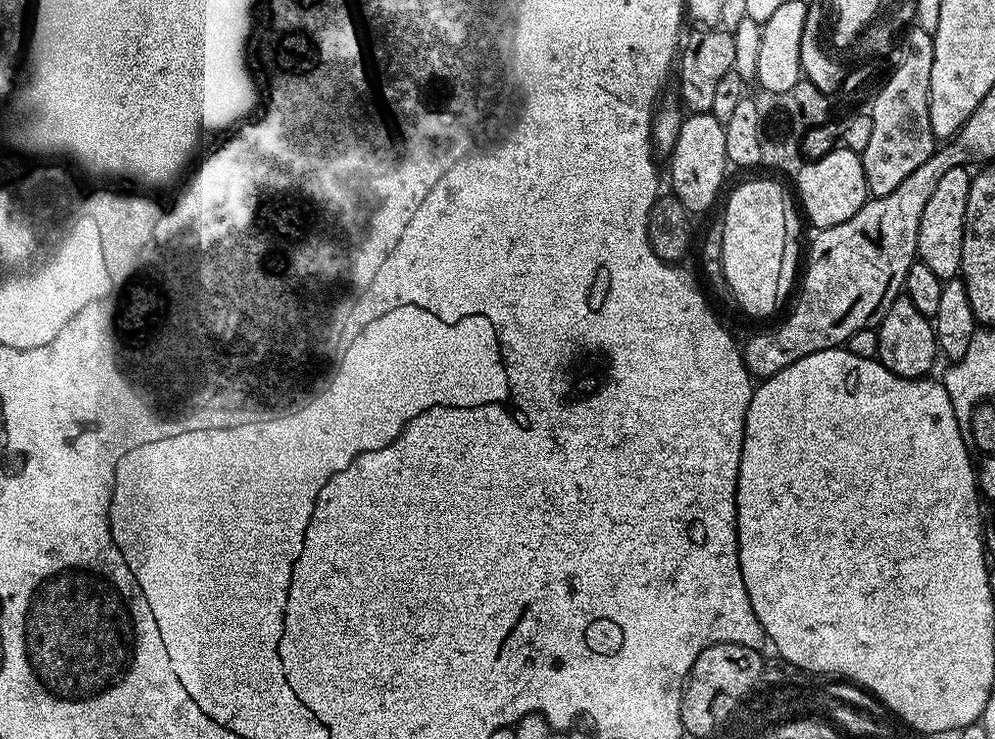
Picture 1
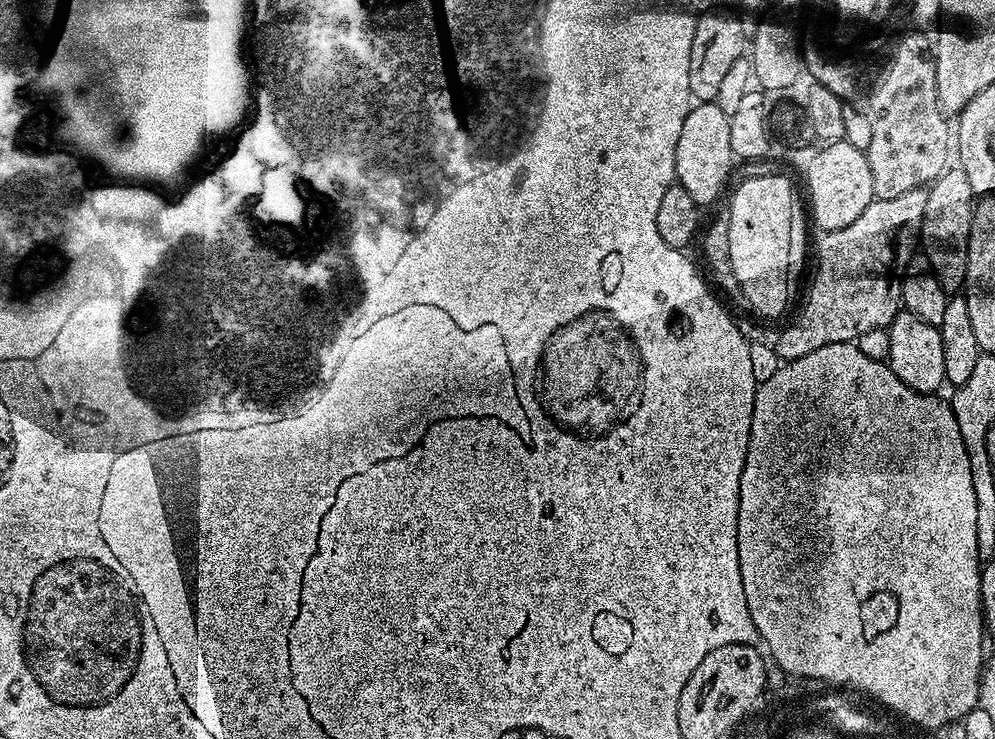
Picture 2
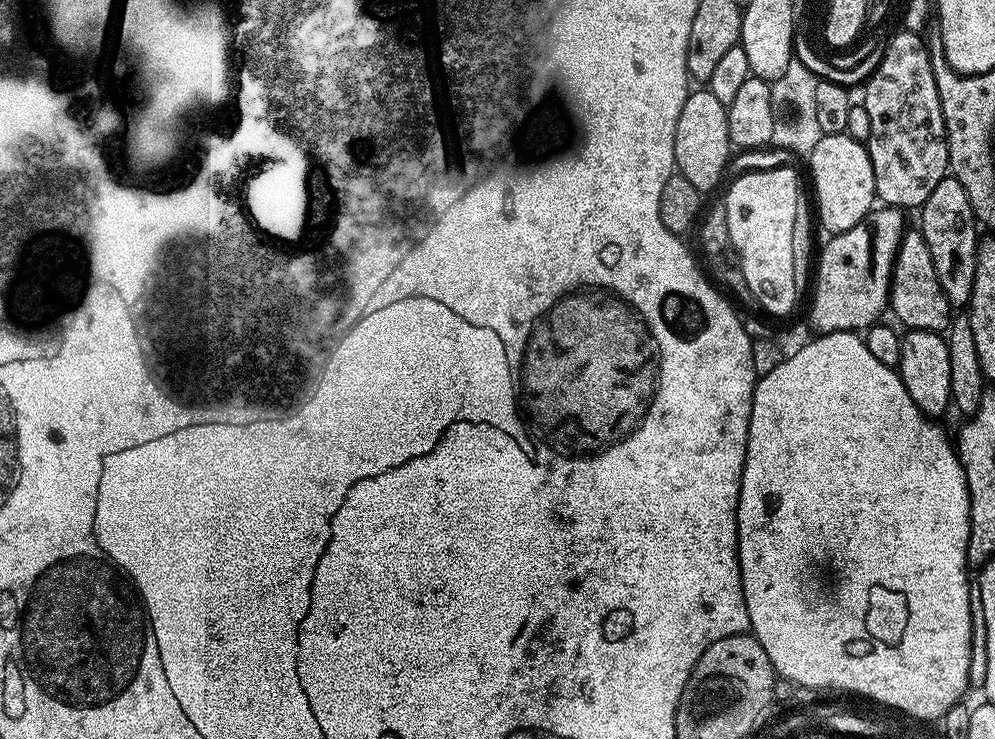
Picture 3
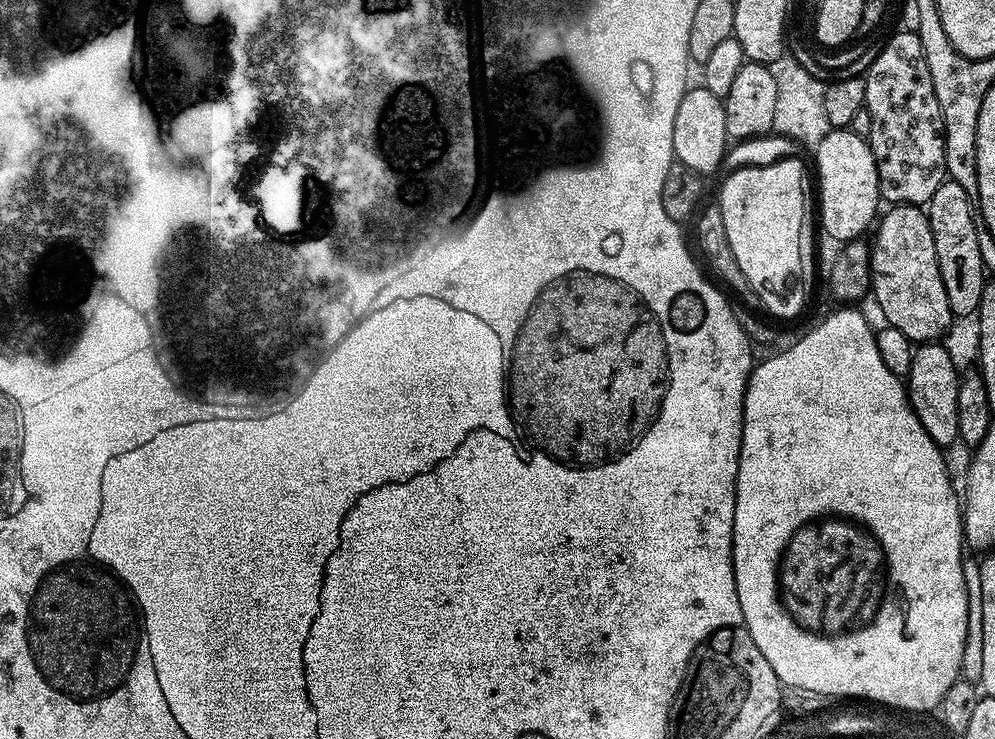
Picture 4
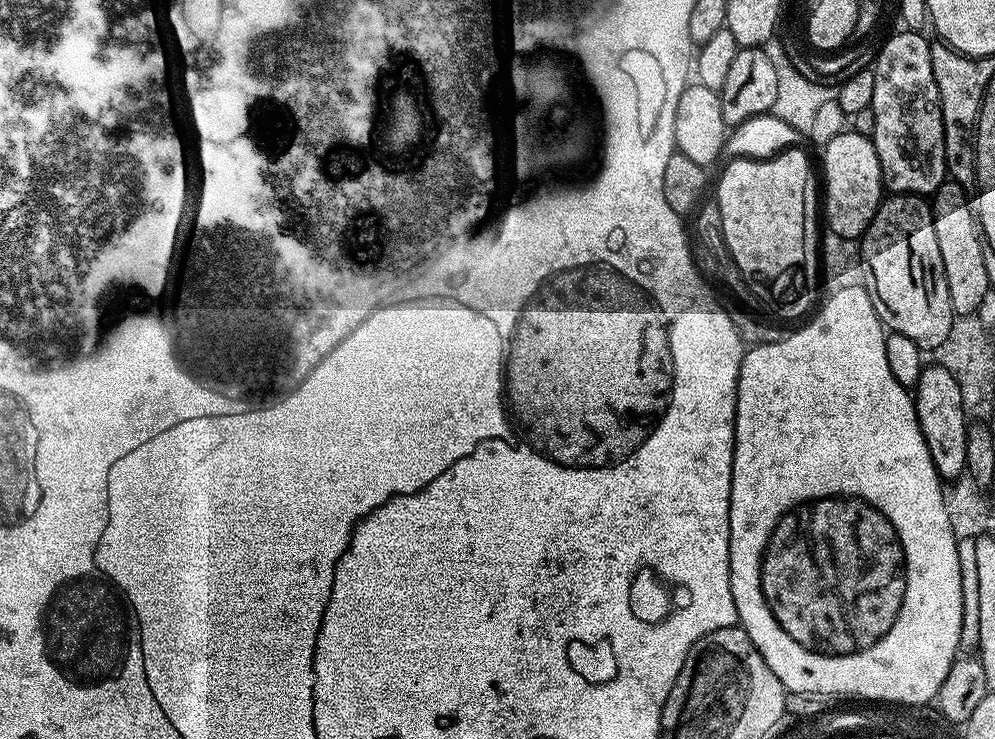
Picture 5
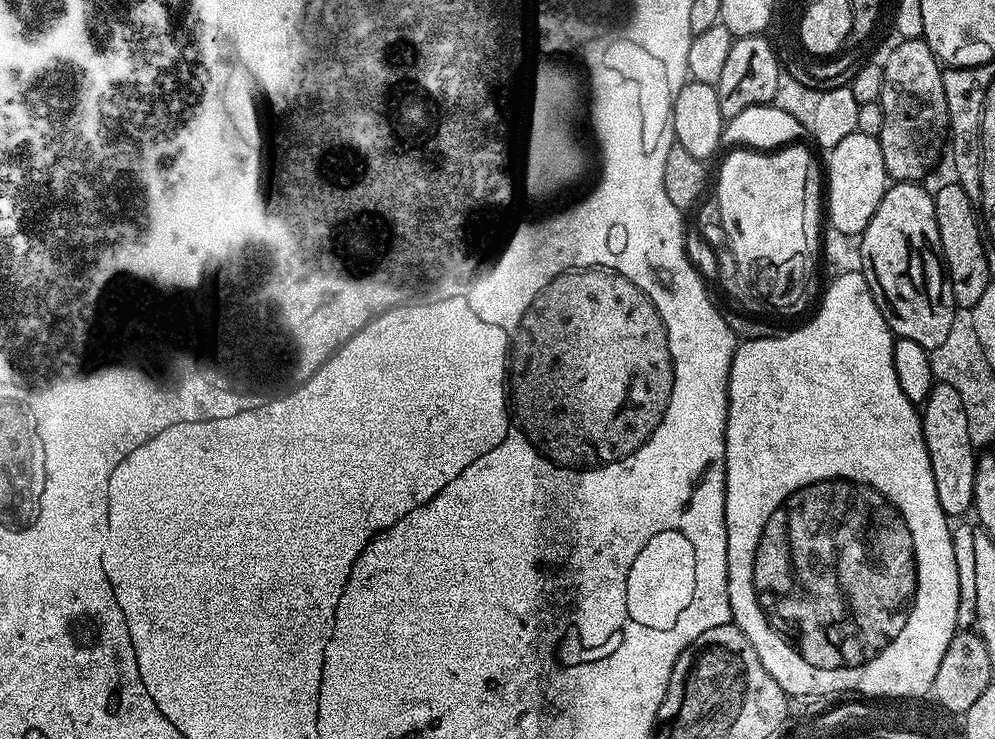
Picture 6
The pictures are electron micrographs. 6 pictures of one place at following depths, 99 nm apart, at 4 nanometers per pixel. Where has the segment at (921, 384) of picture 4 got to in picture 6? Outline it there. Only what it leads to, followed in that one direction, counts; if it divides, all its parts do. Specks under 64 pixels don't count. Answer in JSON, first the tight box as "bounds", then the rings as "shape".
{"bounds":[920,383,977,518],"shape":[[[934,383],[922,403],[920,425],[924,431],[926,450],[930,458],[930,470],[934,474],[934,490],[938,490],[938,506],[945,516],[955,518],[973,507],[974,474],[977,449],[972,447],[966,430],[966,409],[962,406],[961,395],[954,387]]]}

